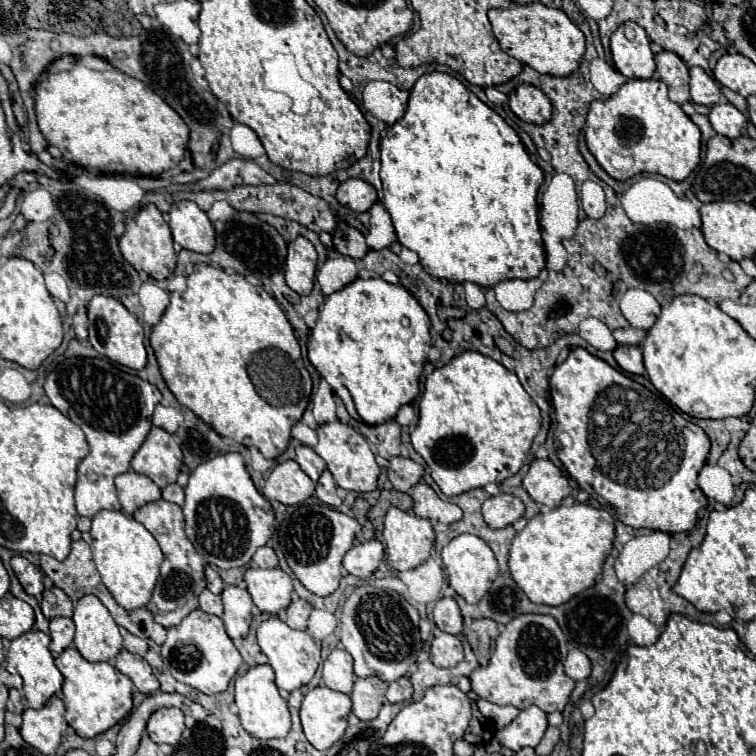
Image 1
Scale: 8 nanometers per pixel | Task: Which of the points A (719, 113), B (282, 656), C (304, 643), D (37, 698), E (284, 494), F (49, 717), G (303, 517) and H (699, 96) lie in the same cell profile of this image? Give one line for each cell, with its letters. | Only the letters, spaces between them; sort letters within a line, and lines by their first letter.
A
B C
D
E
F
G
H

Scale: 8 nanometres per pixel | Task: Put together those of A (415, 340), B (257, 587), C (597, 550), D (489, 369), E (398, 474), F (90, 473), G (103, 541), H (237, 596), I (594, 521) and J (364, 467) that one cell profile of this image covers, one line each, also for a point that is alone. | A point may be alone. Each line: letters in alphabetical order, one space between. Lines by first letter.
A
B
C I
D
E
F
G
H
J

